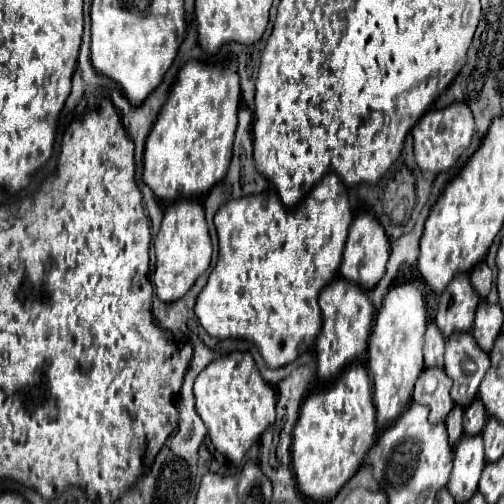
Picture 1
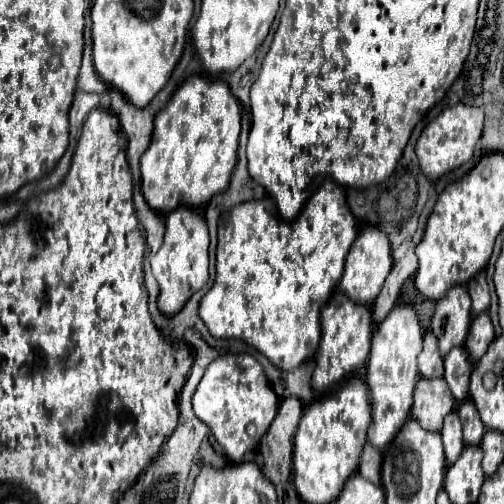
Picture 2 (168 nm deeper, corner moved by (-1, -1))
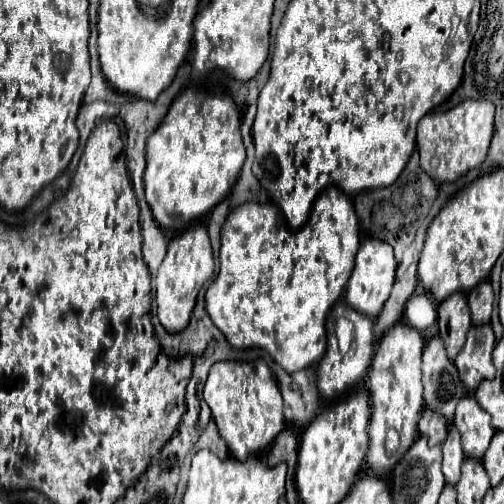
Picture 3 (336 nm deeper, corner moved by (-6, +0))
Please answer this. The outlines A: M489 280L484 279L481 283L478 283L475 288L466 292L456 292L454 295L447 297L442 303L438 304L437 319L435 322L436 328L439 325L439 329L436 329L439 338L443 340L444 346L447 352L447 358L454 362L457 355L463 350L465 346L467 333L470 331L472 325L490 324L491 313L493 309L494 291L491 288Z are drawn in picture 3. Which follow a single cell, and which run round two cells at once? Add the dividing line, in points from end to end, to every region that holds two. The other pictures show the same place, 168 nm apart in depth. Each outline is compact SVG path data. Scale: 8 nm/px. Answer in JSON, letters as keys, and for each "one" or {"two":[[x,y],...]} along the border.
{"A":{"two":[[467,293],[466,298],[470,310],[470,319],[474,323]]}}

